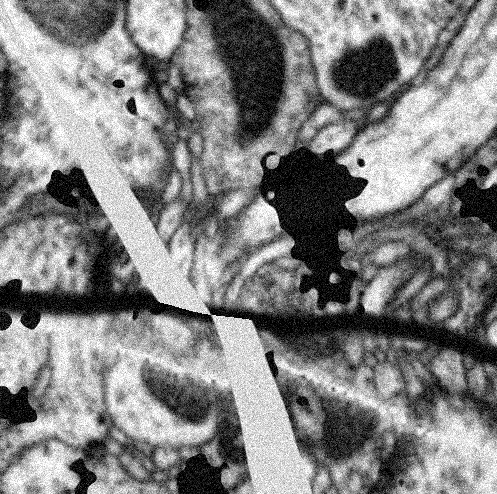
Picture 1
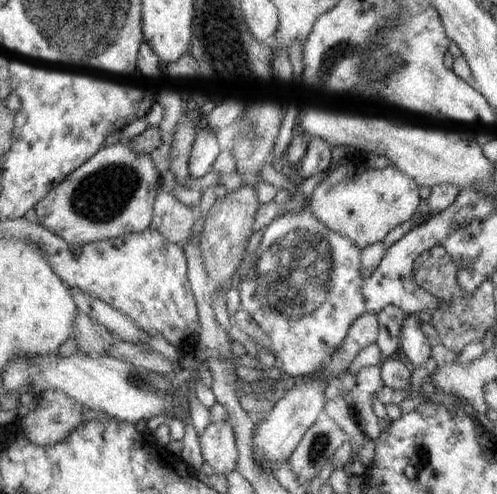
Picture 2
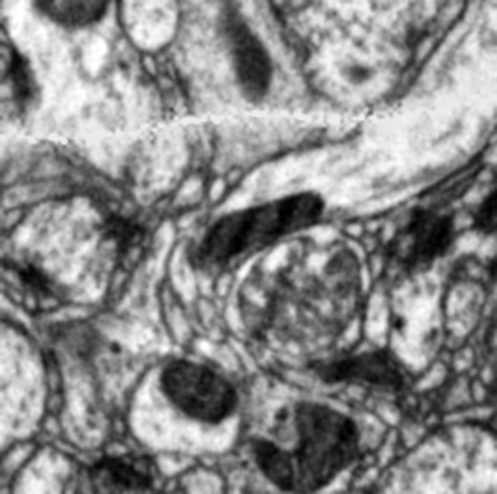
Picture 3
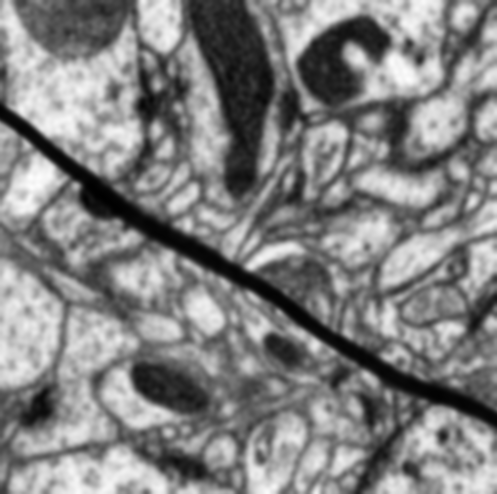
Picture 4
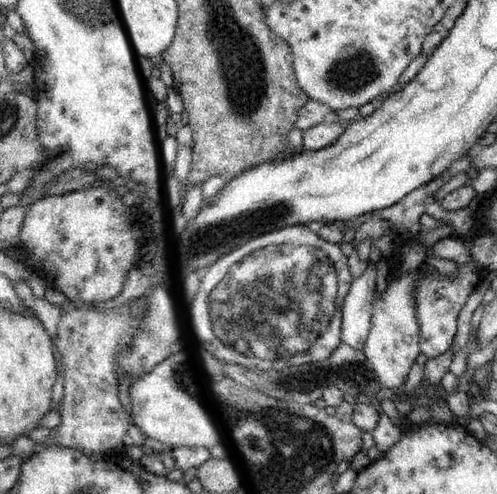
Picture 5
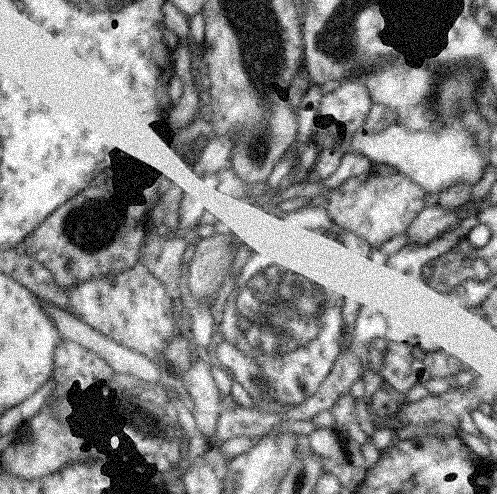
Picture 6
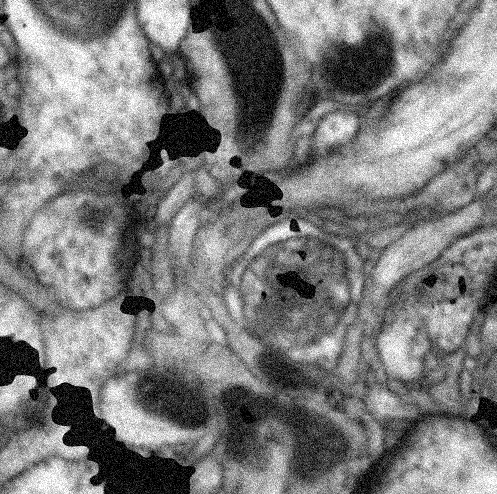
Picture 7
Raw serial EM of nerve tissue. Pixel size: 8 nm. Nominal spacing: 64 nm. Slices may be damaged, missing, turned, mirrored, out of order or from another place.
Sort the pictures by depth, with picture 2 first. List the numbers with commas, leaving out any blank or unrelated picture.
2, 6, 4, 7, 1, 5, 3

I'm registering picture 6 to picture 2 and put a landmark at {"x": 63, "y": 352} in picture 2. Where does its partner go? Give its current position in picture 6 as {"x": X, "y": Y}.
{"x": 52, "y": 382}

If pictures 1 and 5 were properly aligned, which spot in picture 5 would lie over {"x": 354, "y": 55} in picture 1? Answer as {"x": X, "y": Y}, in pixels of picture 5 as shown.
{"x": 336, "y": 59}

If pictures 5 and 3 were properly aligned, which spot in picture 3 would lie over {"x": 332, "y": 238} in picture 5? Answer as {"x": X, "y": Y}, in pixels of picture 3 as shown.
{"x": 353, "y": 232}

